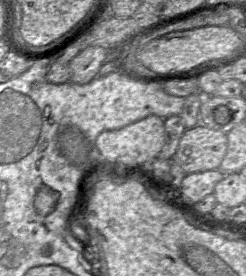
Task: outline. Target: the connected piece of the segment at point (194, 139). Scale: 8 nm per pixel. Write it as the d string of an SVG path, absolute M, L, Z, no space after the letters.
M199 123L186 129L171 160L176 161L186 174L218 169L228 146L227 133Z

